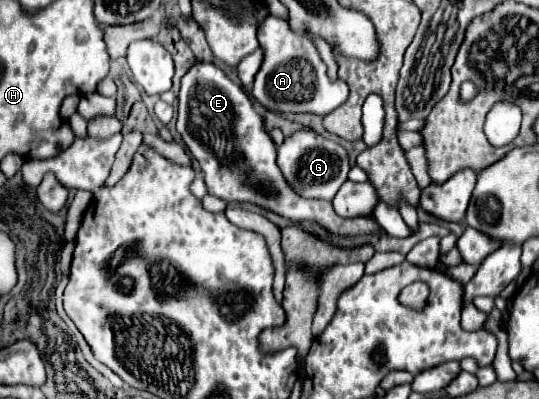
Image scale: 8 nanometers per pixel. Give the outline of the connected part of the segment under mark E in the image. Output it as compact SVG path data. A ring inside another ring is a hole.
M196 63L182 77L182 87L178 95L178 133L188 145L192 157L200 163L208 193L224 199L226 203L254 203L268 209L292 223L318 223L326 233L338 237L362 237L384 233L384 229L372 217L340 217L332 201L298 197L286 185L282 171L276 163L276 145L266 131L262 113L256 111L244 89L234 83L220 67L212 63ZM240 151L240 157L234 155Z

